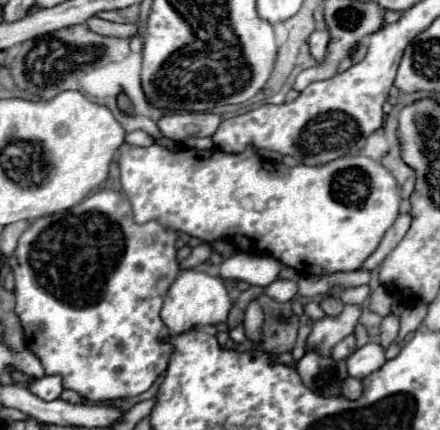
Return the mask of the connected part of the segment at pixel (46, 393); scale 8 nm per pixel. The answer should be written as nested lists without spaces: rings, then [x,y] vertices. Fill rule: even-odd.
[[[44,376],[34,380],[28,386],[36,396],[40,396],[42,400],[58,400],[62,394],[62,378],[60,376]]]

